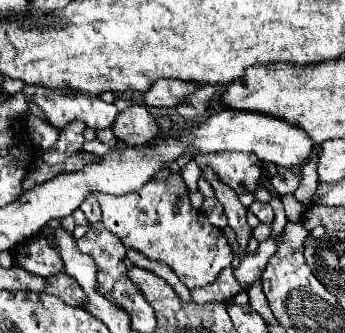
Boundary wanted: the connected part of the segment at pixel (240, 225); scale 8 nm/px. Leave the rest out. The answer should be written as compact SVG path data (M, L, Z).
M206 173L202 177L212 185L216 197L224 205L224 213L228 217L228 225L236 233L236 243L238 243L238 249L240 249L240 257L236 257L232 261L232 269L236 269L240 265L242 257L246 255L246 247L248 247L250 233L252 233L252 227L246 221L246 207L238 201L238 195L232 193L232 189L228 189L226 185L218 185L218 181L212 181L212 173Z

